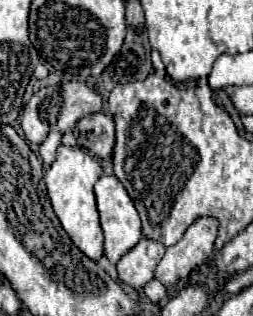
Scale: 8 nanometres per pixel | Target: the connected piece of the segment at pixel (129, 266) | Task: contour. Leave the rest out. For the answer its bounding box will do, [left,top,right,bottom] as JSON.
[117,240,165,290]

